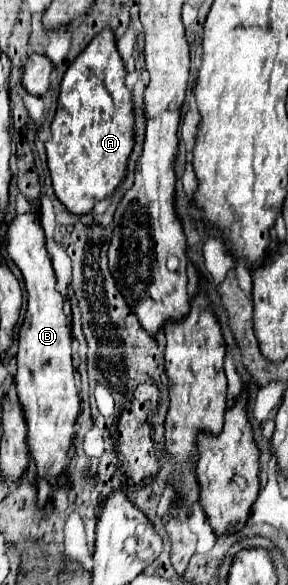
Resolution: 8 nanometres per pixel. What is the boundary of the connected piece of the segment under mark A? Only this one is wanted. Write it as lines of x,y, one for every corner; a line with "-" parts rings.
105,28
71,62
71,66
63,76
61,92
57,98
57,110
51,122
51,138
45,142
45,150
47,150
47,166
53,190
57,198
73,214
91,212
99,200
113,194
113,190
119,186
119,182
127,172
127,160
135,144
135,114
133,114
131,92
125,86
125,74
127,74
125,64
117,52
115,36
111,28

